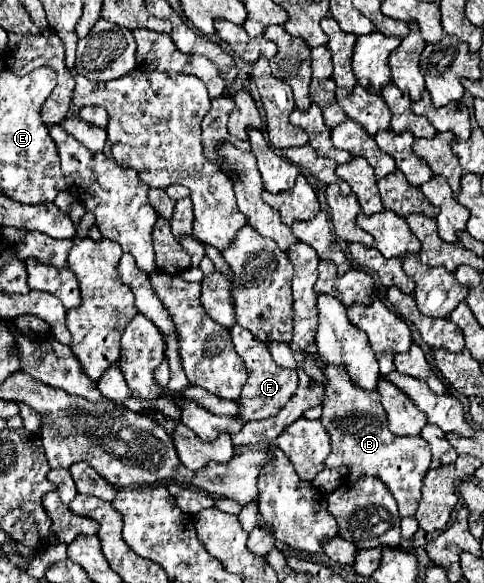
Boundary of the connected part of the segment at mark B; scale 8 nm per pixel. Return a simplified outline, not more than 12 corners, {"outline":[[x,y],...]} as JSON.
{"outline":[[324,367],[326,467],[382,479],[412,517],[432,461],[420,435],[396,437],[378,393]]}

